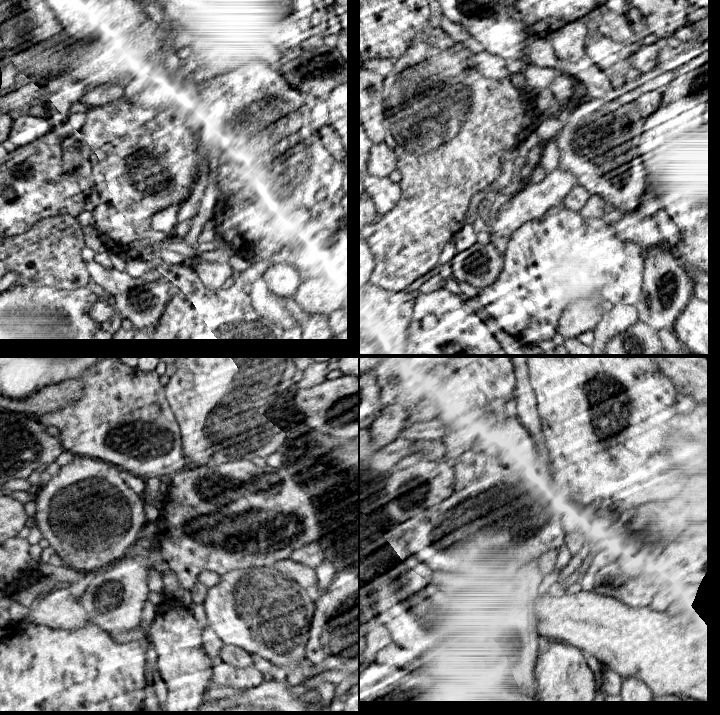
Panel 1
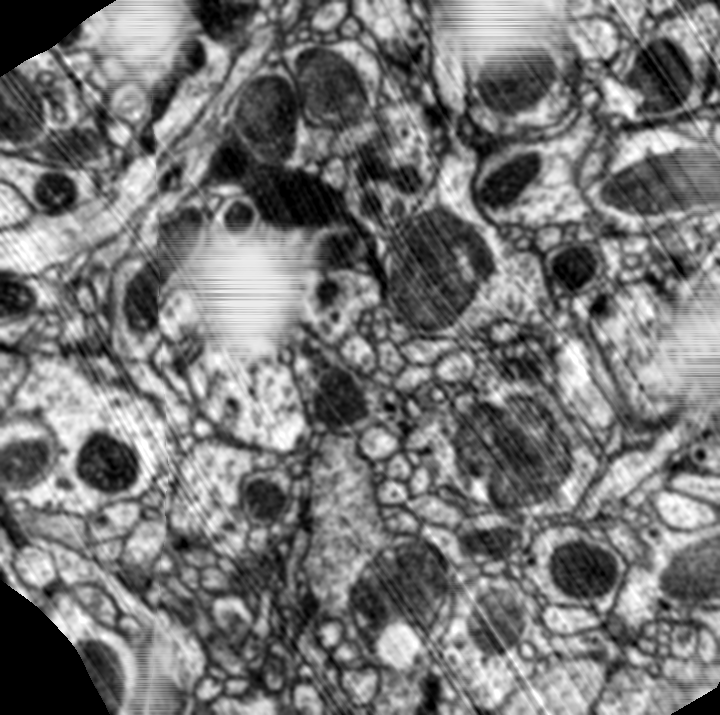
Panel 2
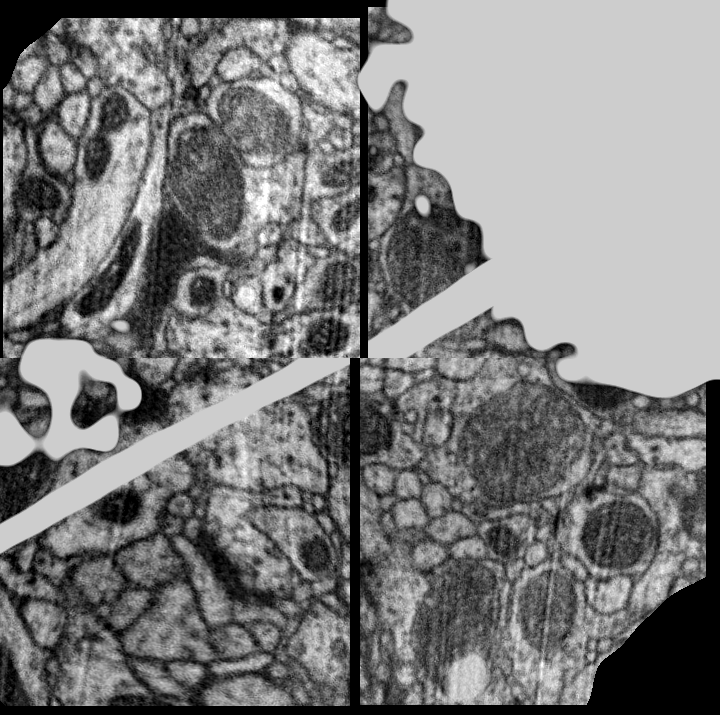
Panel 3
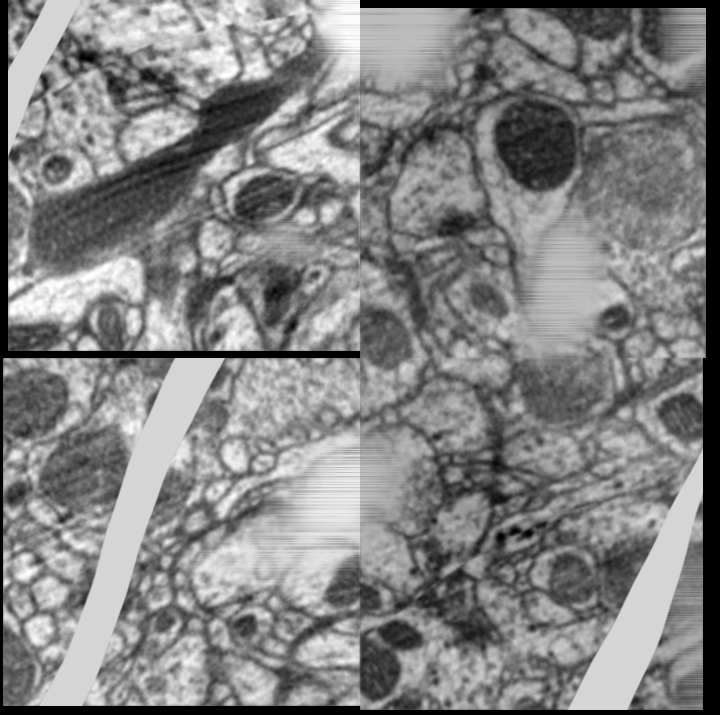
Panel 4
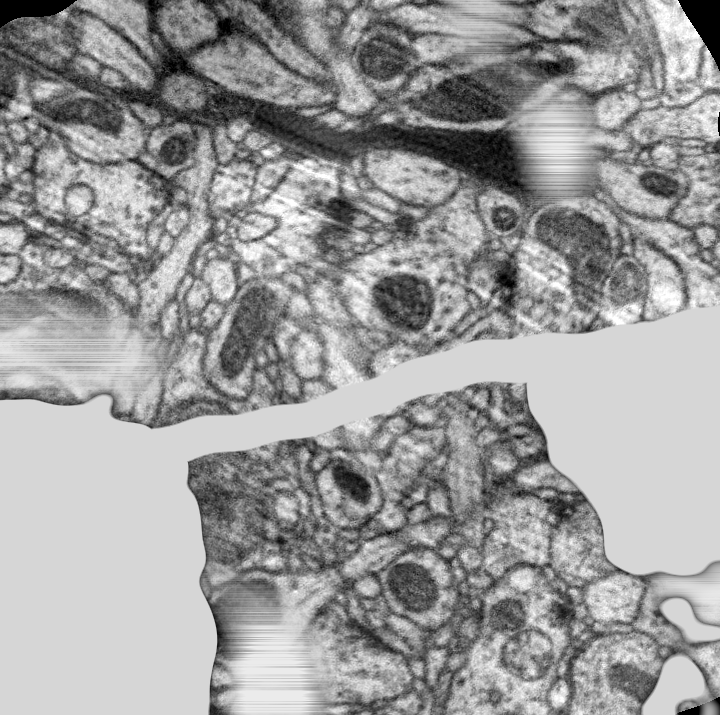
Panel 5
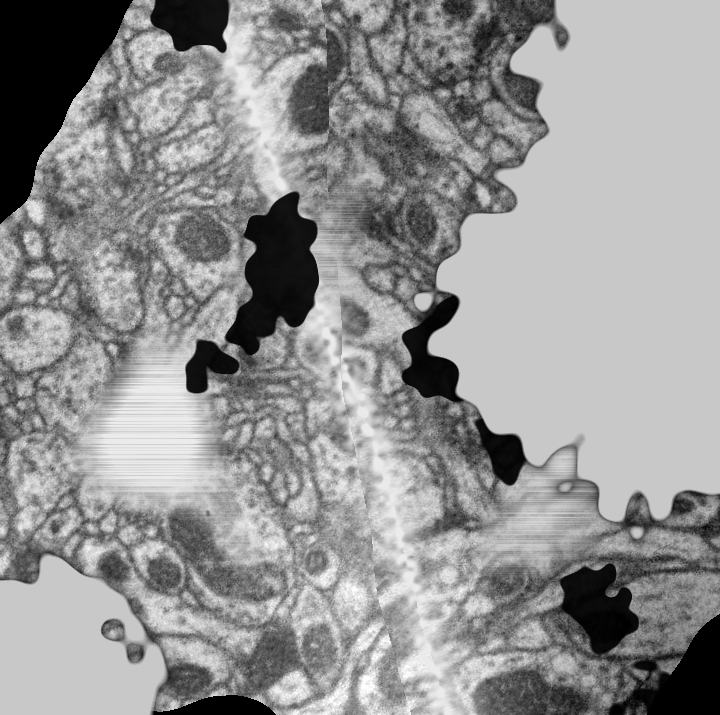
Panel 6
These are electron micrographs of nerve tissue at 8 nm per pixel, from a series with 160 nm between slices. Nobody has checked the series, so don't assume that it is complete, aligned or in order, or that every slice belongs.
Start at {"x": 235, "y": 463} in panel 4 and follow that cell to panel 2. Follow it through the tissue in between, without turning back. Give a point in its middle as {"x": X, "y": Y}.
{"x": 360, "y": 685}

